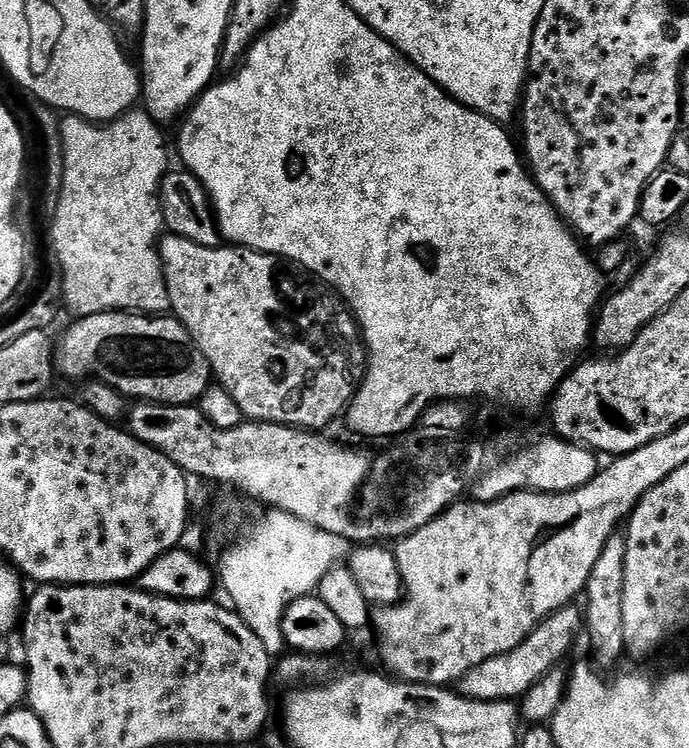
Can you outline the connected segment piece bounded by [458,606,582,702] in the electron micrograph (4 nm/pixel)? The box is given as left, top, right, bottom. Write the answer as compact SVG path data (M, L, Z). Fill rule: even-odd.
M565 606L550 613L514 650L498 654L470 670L458 681L459 695L469 700L507 700L527 696L528 691L553 671L552 667L572 648L572 639L582 628L579 607ZM517 696L517 698L515 697Z

